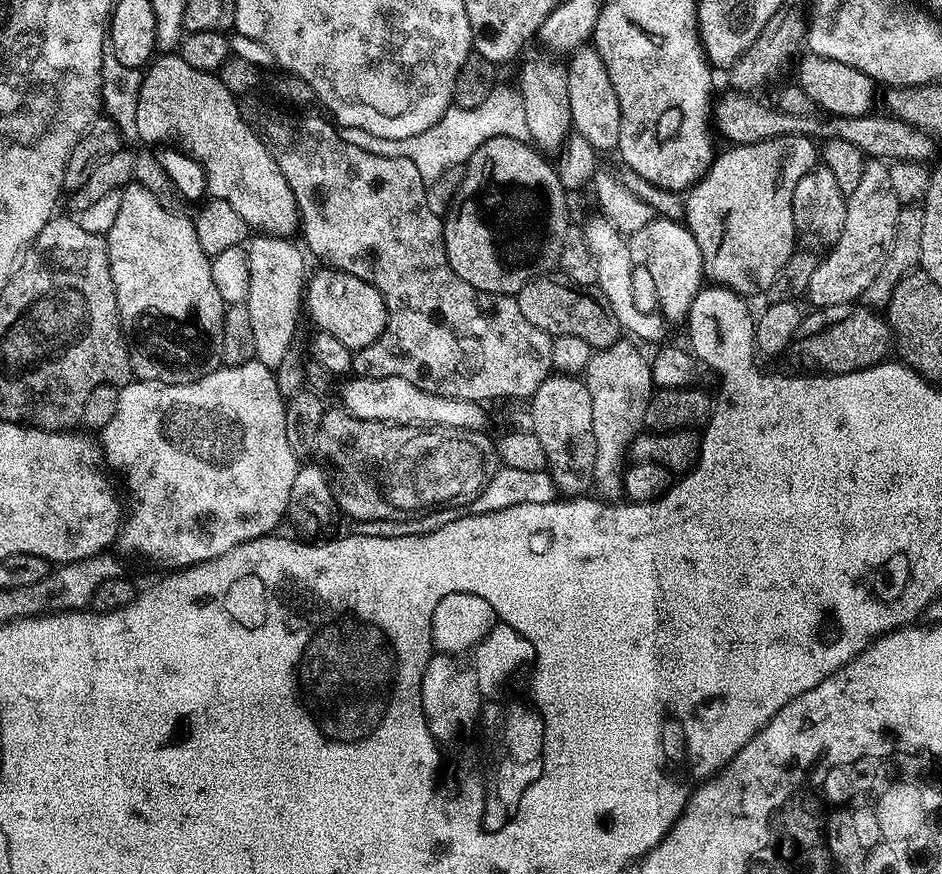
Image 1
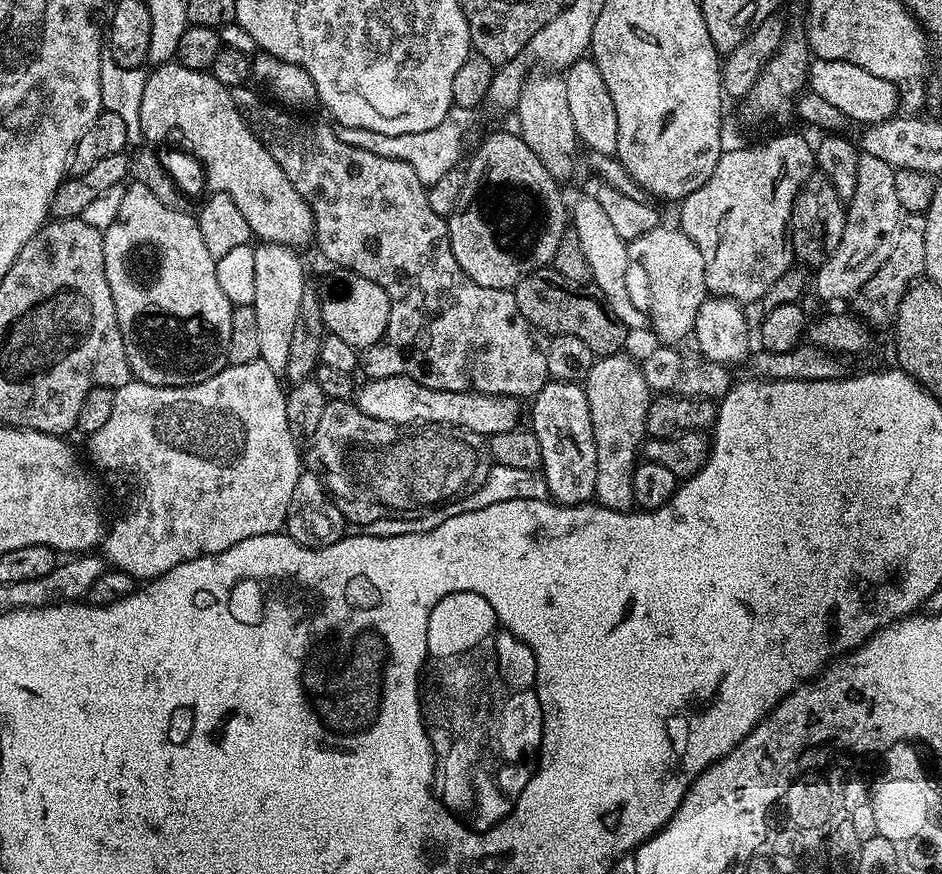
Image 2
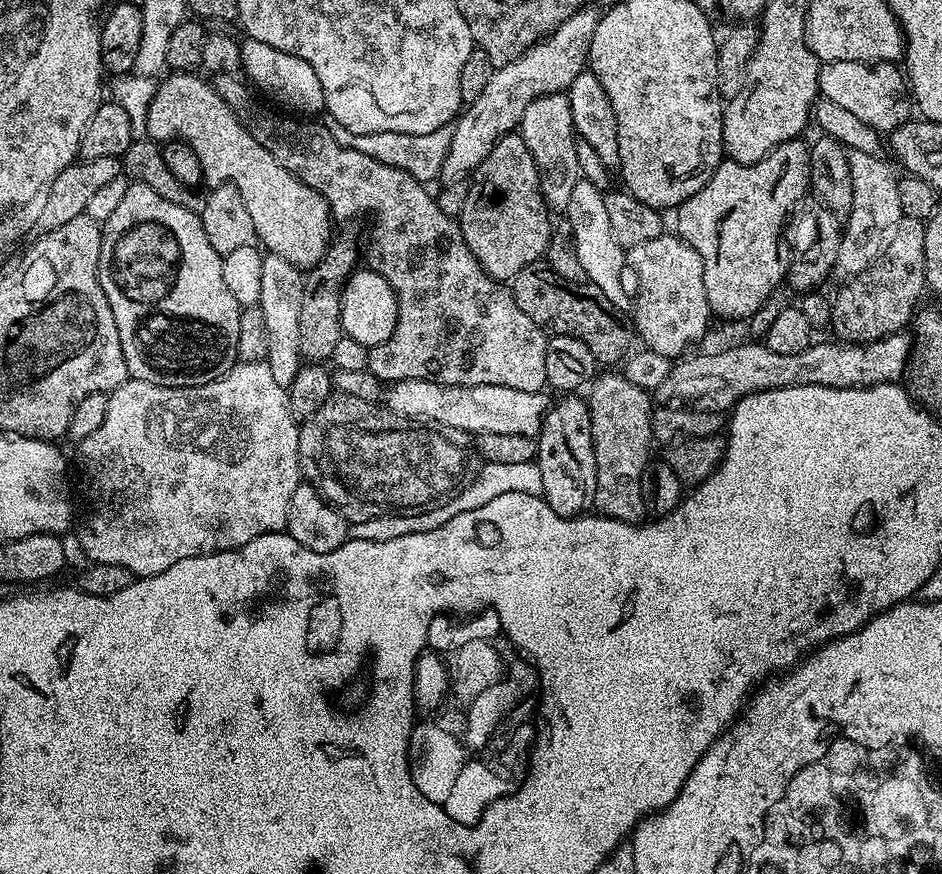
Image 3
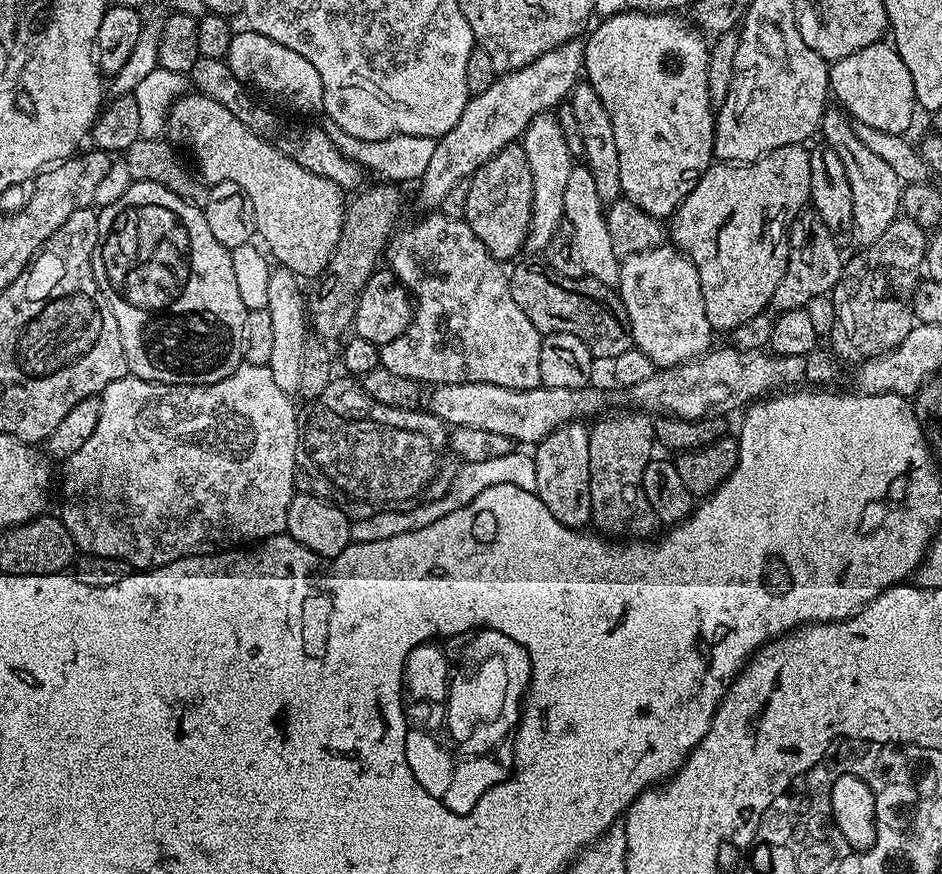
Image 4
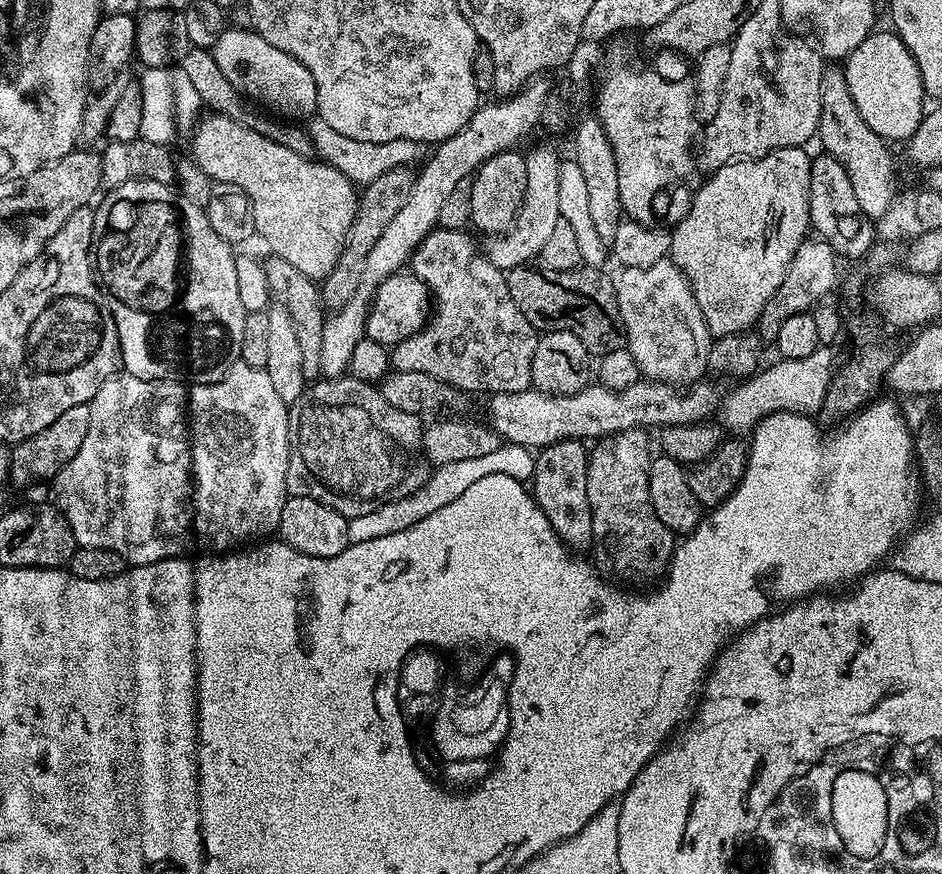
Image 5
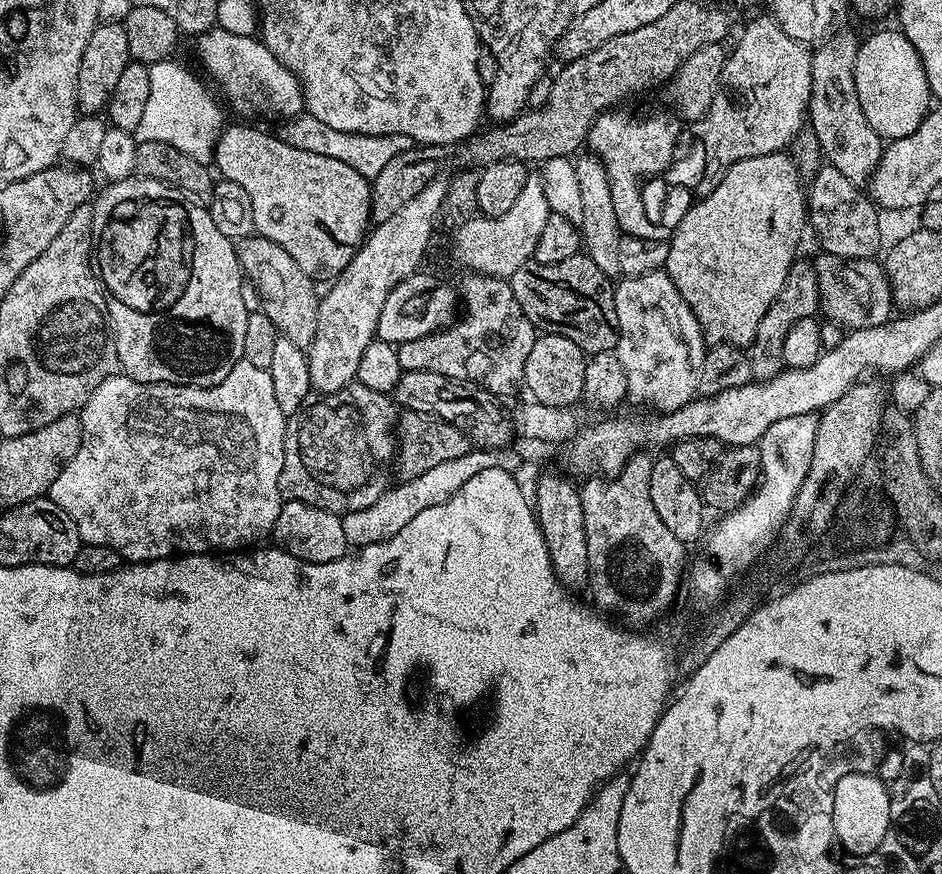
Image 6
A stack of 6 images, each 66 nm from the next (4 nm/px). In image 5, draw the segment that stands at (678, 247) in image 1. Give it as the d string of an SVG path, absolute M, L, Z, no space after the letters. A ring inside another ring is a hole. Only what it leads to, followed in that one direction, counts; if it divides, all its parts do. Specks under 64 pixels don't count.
M670 258L654 262L652 266L625 268L615 277L618 310L624 323L624 339L628 353L640 367L641 373L649 380L659 380L661 384L688 386L699 381L703 372L709 371L708 355L714 339L712 331L702 318L702 310L692 293L690 282L682 270Z

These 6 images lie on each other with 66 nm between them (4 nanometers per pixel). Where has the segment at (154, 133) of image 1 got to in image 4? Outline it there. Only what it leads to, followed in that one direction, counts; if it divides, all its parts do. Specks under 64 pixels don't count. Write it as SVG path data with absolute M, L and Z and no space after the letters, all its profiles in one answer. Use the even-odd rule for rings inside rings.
M185 94L173 99L166 128L169 133L172 131L188 140L196 155L195 167L205 184L234 182L246 190L250 202L254 202L259 239L264 239L263 247L279 267L290 269L298 278L320 275L342 234L345 189L330 178L307 172L298 162L283 156L274 146L258 138L258 134L246 130L246 126L214 98Z

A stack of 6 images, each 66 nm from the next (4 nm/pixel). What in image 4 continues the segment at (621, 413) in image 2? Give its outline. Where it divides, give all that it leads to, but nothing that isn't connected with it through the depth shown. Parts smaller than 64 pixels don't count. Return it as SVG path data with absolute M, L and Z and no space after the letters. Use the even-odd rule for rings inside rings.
M639 410L627 411L621 416L605 415L597 419L588 434L591 523L597 524L601 533L609 532L612 538L652 538L657 535L658 521L654 510L650 510L650 502L646 502L642 474L654 459L656 425L651 415Z

